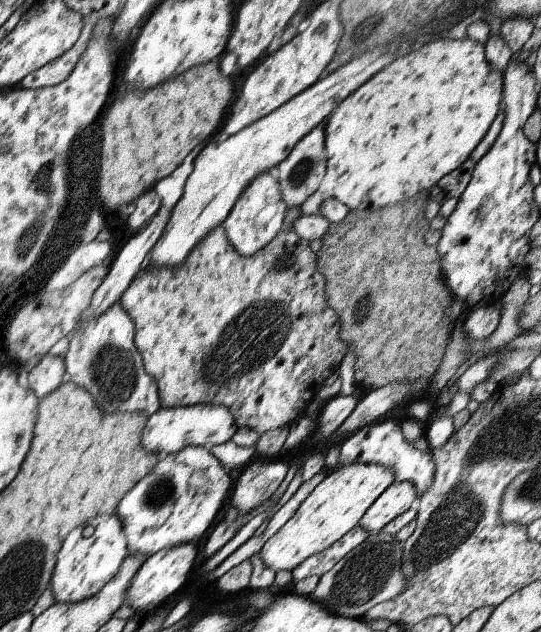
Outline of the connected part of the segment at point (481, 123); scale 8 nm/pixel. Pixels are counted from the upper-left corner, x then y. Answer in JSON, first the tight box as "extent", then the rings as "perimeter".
{"extent":[311,37,503,211],"perimeter":[[[434,37],[417,47],[413,47],[405,56],[399,56],[391,64],[373,75],[369,81],[361,85],[347,99],[341,101],[325,121],[325,147],[329,145],[329,171],[326,171],[325,183],[321,183],[315,199],[311,197],[311,203],[317,207],[321,201],[341,201],[350,211],[372,209],[377,210],[386,206],[393,207],[407,199],[411,199],[423,191],[433,188],[445,175],[459,168],[473,153],[473,149],[479,145],[487,134],[502,104],[503,75],[497,69],[491,69],[486,57],[485,47],[469,37],[464,39],[446,39]]]}

